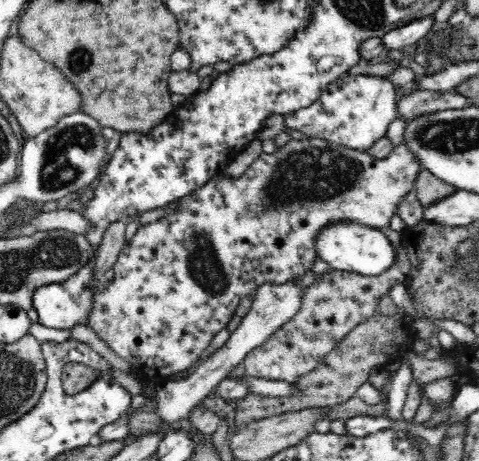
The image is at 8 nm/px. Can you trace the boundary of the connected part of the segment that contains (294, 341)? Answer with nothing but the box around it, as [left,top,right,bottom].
[244,226,411,384]

